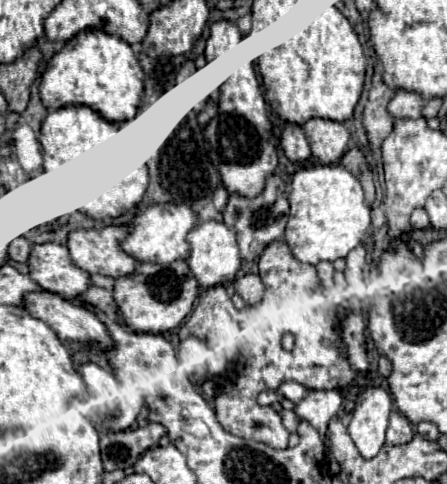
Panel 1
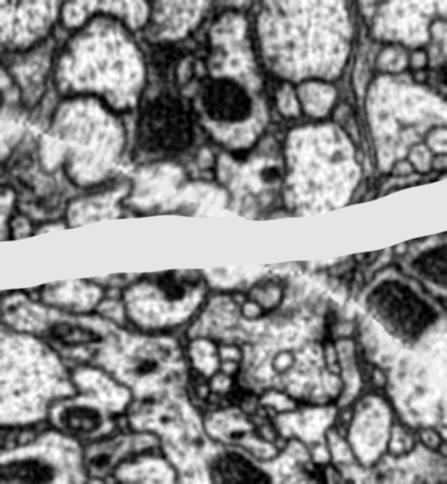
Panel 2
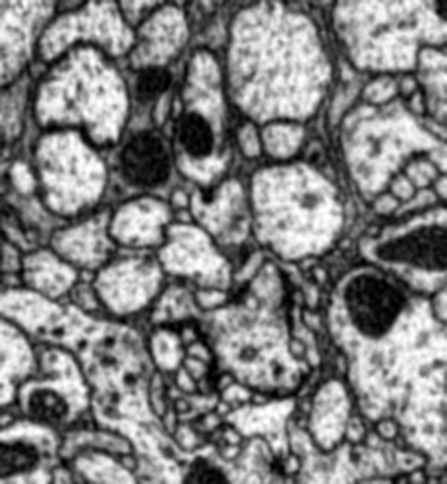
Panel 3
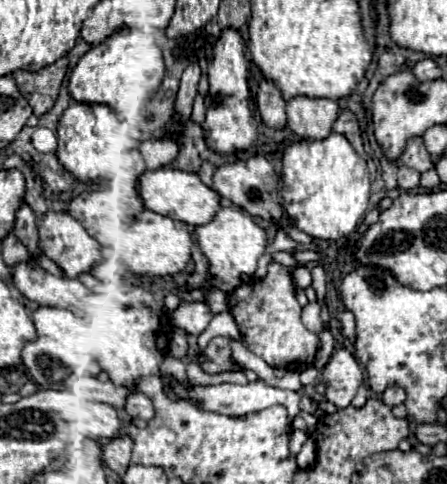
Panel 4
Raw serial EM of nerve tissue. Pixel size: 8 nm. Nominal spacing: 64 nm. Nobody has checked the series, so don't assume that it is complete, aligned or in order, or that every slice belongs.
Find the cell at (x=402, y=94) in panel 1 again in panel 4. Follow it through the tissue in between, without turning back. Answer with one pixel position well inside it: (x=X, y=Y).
(x=426, y=71)

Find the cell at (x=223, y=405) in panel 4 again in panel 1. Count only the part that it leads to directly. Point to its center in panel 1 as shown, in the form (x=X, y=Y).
(x=319, y=408)

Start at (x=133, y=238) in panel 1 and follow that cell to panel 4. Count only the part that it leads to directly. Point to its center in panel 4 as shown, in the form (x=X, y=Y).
(x=180, y=197)

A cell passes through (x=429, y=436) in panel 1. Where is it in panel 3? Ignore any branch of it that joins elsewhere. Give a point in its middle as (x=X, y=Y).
(x=387, y=430)

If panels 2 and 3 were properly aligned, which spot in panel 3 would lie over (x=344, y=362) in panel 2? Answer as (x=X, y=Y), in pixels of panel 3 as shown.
(x=311, y=352)

